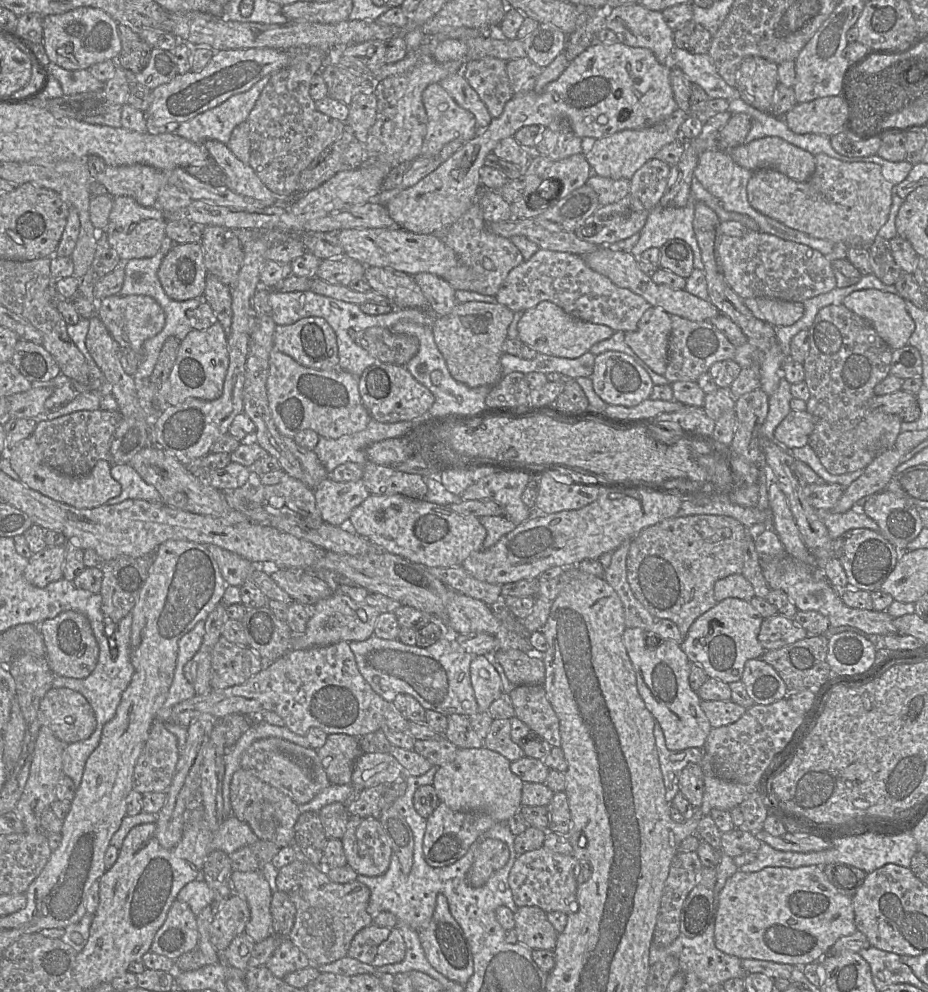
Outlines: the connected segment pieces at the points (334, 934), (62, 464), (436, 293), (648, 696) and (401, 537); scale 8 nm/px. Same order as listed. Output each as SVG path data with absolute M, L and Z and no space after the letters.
M297 850L297 859L303 860L304 869L299 884L287 893L296 908L294 925L288 938L307 956L311 964L315 966L329 964L346 956L355 934L373 923L373 917L367 912L370 890L357 880L348 883L331 881L324 867L316 867L299 850Z
M82 410L39 421L32 436L50 467L64 475L79 477L88 474L99 460L109 461L111 441L121 421L122 415L118 410Z
M418 273L413 276L427 299L432 313L445 316L451 313L458 304L455 297L456 290L443 278L431 273Z
M625 628L623 642L636 675L638 692L646 708L659 723L670 751L703 748L712 729L700 706L701 699L689 684L691 662L673 640L660 640L653 647L647 645L646 631L641 628Z
M370 494L350 514L351 530L377 548L426 567L461 566L472 553L482 549L487 531L479 518L456 513L449 506L401 494Z

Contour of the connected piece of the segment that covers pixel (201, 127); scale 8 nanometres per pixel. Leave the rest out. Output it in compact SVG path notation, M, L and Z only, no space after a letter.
M271 75L264 76L246 92L231 96L220 105L179 123L176 134L194 143L217 140L227 144L234 128L246 121Z

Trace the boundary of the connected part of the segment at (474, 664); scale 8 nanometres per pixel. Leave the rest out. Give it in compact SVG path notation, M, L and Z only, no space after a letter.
M477 655L470 664L470 678L478 712L488 711L491 703L502 694L502 680L487 655Z

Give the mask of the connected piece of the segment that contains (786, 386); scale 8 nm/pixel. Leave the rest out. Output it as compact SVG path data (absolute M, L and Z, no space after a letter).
M782 377L777 390L769 396L769 410L760 428L760 438L774 440L775 429L792 410L790 401L793 397L790 387L791 384Z

